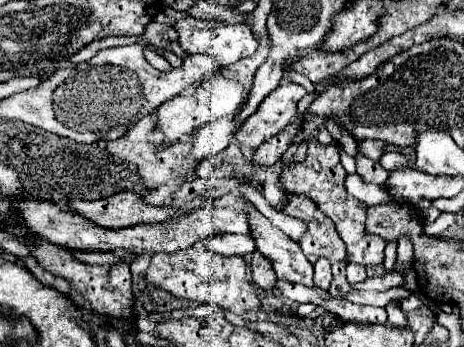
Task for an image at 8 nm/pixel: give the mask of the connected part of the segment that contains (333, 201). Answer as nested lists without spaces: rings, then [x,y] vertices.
[[[316,137],[306,139],[306,143],[308,143],[308,153],[304,161],[294,163],[294,165],[280,161],[280,173],[278,173],[280,187],[294,195],[306,195],[315,203],[321,203],[317,204],[318,208],[334,221],[336,231],[346,243],[348,263],[360,263],[360,265],[382,263],[386,241],[366,231],[366,203],[352,197],[344,187],[346,171],[342,169],[342,163],[340,163],[340,149],[342,149],[340,143],[332,141],[330,145],[320,145]]]

